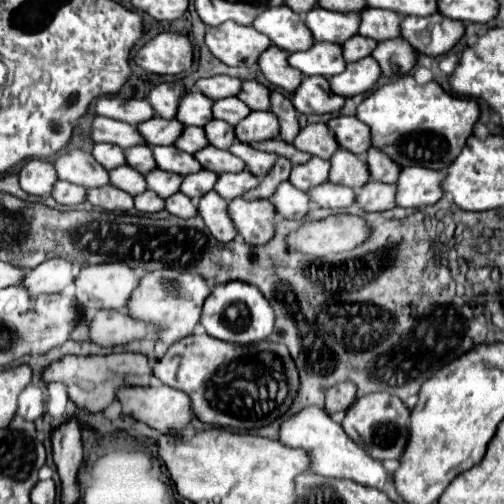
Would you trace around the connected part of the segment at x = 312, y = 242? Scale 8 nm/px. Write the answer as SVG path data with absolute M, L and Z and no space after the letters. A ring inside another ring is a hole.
M334 214L322 220L304 222L286 236L288 250L310 256L328 256L356 248L368 238L368 226L360 216Z

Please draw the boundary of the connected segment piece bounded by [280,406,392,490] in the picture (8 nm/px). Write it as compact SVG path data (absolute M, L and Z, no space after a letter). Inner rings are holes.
M308 406L296 416L288 418L280 426L280 442L284 442L290 448L302 448L312 456L312 472L326 476L326 478L338 478L338 480L352 480L368 488L384 490L388 482L392 482L392 472L384 468L380 460L374 460L360 444L356 444L340 424L336 424L326 410Z

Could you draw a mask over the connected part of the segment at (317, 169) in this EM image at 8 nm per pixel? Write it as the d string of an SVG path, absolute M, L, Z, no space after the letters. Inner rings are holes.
M312 156L308 162L292 166L292 172L290 172L288 180L296 188L300 188L300 190L306 192L308 188L312 188L312 186L322 184L324 180L328 180L328 160Z

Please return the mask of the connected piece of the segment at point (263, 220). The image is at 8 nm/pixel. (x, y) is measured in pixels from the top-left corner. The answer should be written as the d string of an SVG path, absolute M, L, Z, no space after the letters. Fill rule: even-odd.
M234 198L228 204L228 214L234 222L238 236L246 244L266 244L274 234L272 218L276 210L270 200L244 200Z

